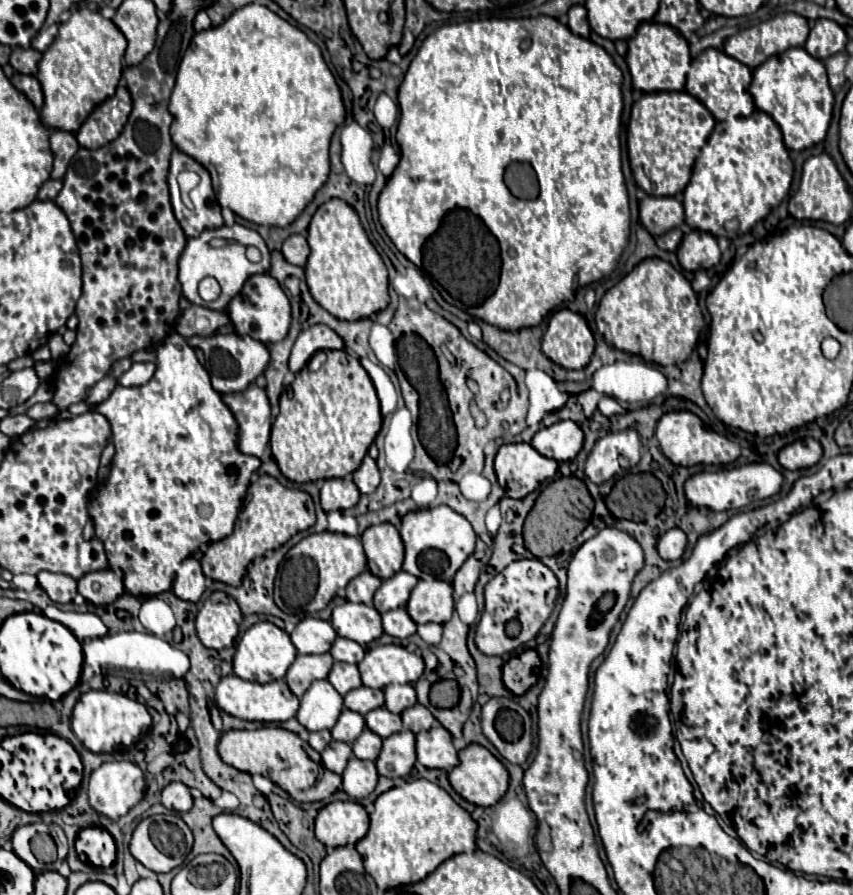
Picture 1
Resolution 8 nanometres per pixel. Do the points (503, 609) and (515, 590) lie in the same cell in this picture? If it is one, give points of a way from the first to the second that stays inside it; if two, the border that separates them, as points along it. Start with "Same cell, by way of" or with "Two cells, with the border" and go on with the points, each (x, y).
Same cell, by way of (492, 596)

